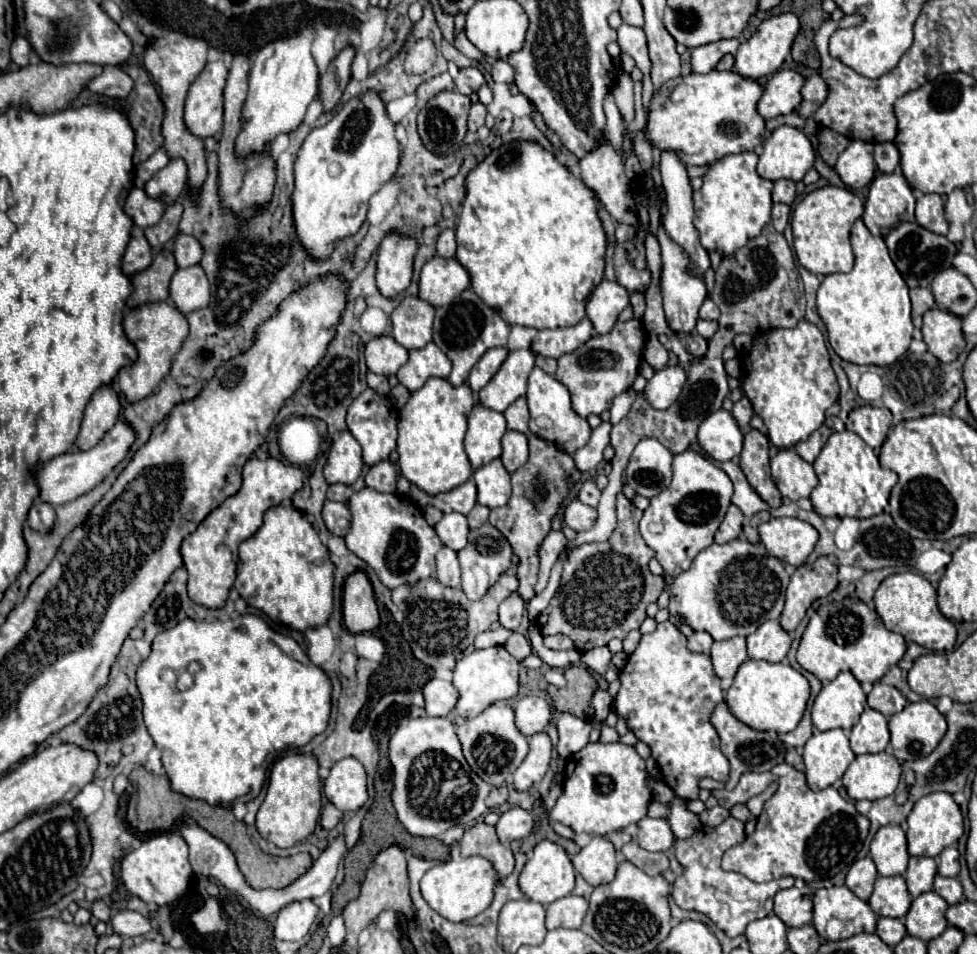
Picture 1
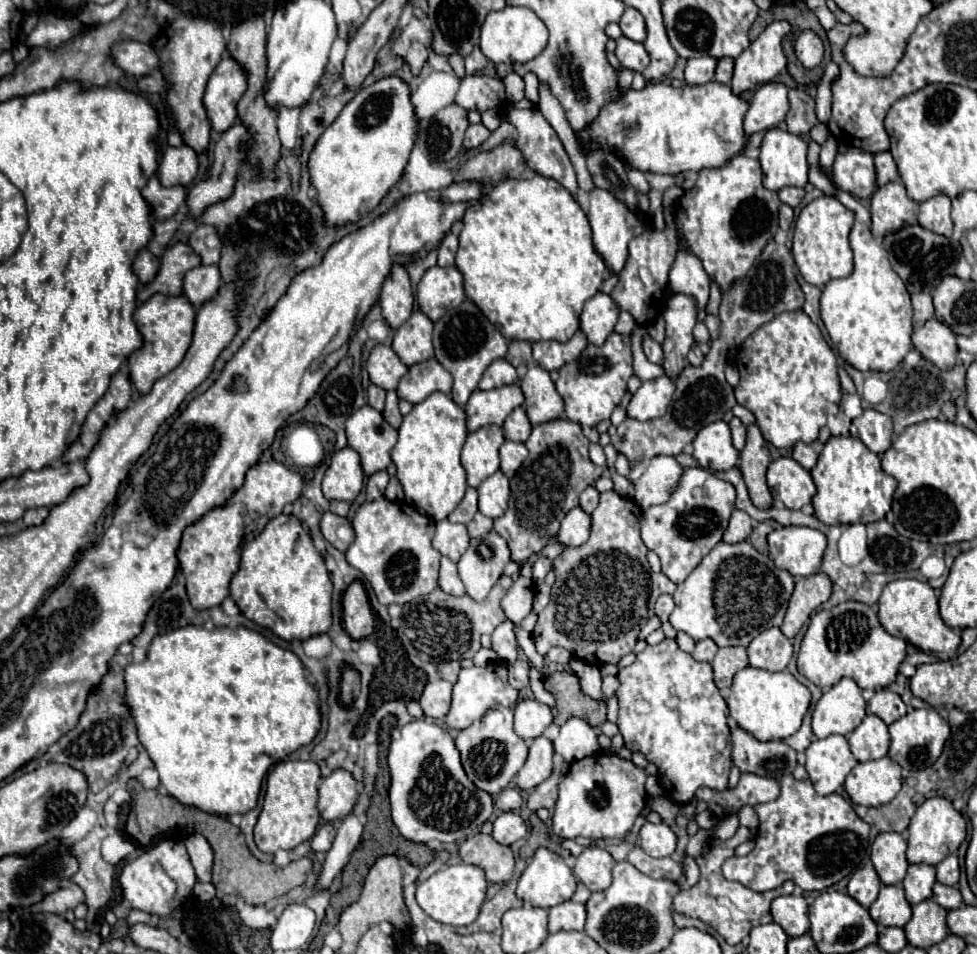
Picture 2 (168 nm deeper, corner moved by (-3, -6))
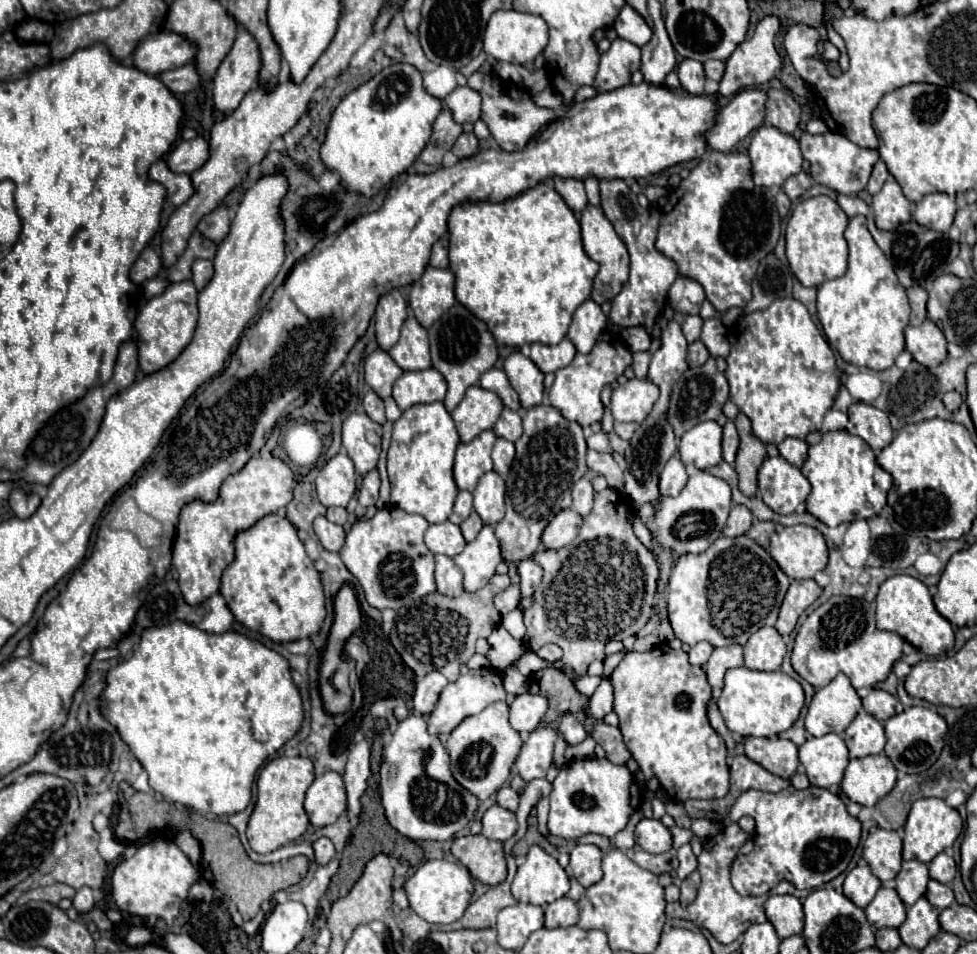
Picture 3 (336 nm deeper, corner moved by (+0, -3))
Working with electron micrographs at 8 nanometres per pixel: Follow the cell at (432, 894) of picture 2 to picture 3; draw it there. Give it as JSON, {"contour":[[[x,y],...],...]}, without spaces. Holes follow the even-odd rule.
{"contour":[[[431,859],[417,867],[413,875],[409,875],[403,883],[405,895],[409,899],[411,909],[425,919],[427,923],[453,923],[467,909],[473,895],[473,877],[461,863],[451,863],[445,859]]]}

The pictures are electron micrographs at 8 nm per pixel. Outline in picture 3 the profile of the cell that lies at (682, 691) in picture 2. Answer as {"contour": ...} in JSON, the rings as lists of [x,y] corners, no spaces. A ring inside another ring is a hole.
{"contour":[[[667,643],[637,653],[631,651],[623,657],[623,661],[615,667],[609,677],[613,685],[613,711],[619,715],[619,729],[623,733],[623,741],[633,753],[633,759],[639,763],[645,779],[657,777],[661,787],[675,801],[687,799],[721,799],[729,791],[729,767],[725,761],[725,741],[717,737],[717,747],[709,745],[709,737],[713,729],[707,719],[707,705],[711,699],[711,687],[701,667],[691,667],[685,651],[675,651]]]}

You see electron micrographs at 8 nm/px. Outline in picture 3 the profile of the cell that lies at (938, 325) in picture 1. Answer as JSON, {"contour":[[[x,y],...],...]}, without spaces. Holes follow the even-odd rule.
{"contour":[[[925,319],[919,327],[909,325],[905,329],[905,349],[925,367],[937,367],[947,359],[947,341],[939,327],[935,327],[929,319]]]}

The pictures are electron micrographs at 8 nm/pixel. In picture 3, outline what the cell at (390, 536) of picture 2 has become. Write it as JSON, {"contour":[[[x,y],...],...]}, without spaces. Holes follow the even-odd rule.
{"contour":[[[385,507],[373,519],[353,523],[339,553],[345,567],[361,583],[371,607],[379,611],[401,609],[435,591],[435,561],[423,541],[427,527],[429,523],[421,515],[409,515],[399,507]]]}

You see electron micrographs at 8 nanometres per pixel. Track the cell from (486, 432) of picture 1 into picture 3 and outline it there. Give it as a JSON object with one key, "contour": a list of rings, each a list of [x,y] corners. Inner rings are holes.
{"contour":[[[483,431],[471,443],[461,443],[457,447],[453,479],[459,489],[473,491],[477,487],[479,477],[493,469],[491,451],[493,451],[495,439],[497,437],[493,431]]]}

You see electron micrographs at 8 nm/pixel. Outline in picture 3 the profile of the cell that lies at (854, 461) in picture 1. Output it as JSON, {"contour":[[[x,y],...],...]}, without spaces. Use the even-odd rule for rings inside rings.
{"contour":[[[847,431],[823,433],[821,441],[809,447],[801,473],[813,487],[807,497],[807,511],[829,527],[877,515],[885,507],[887,493],[893,485],[891,475],[879,467],[871,447]]]}

